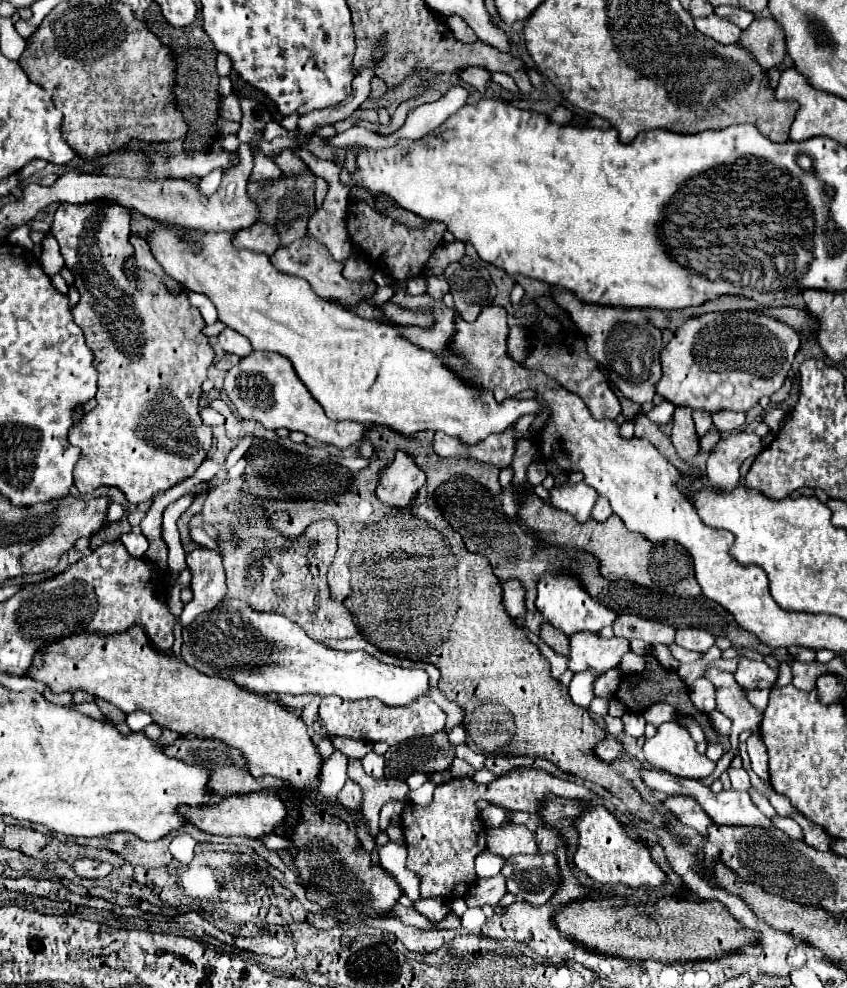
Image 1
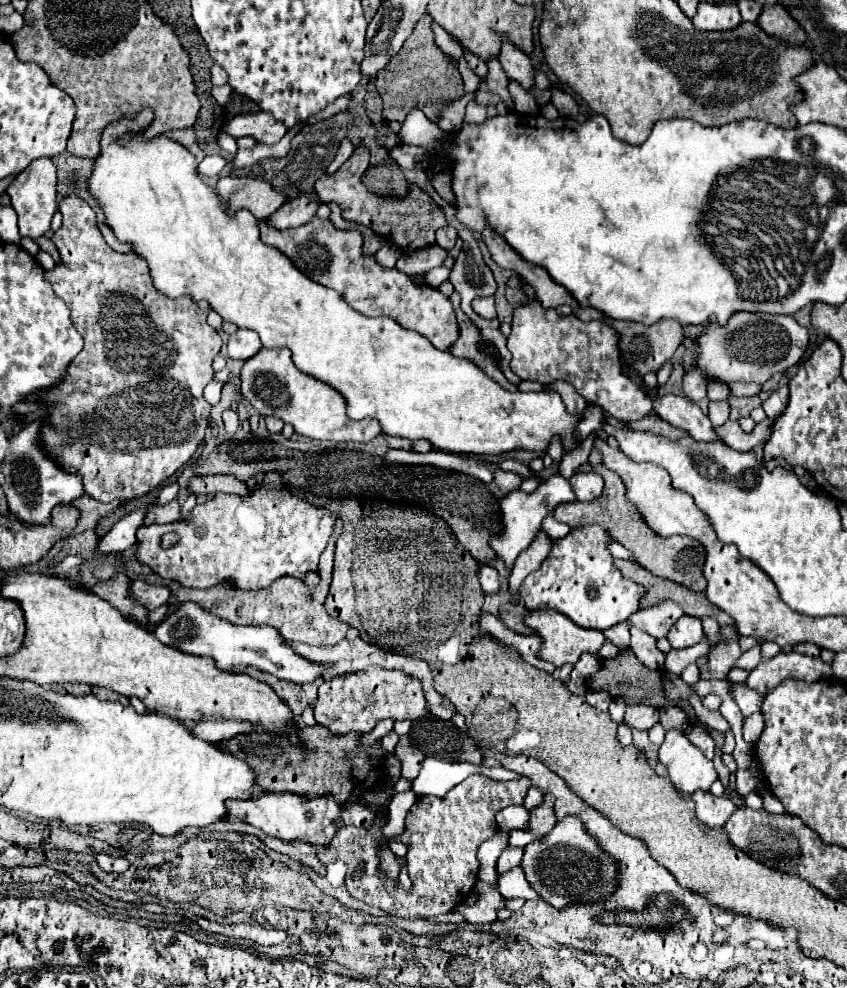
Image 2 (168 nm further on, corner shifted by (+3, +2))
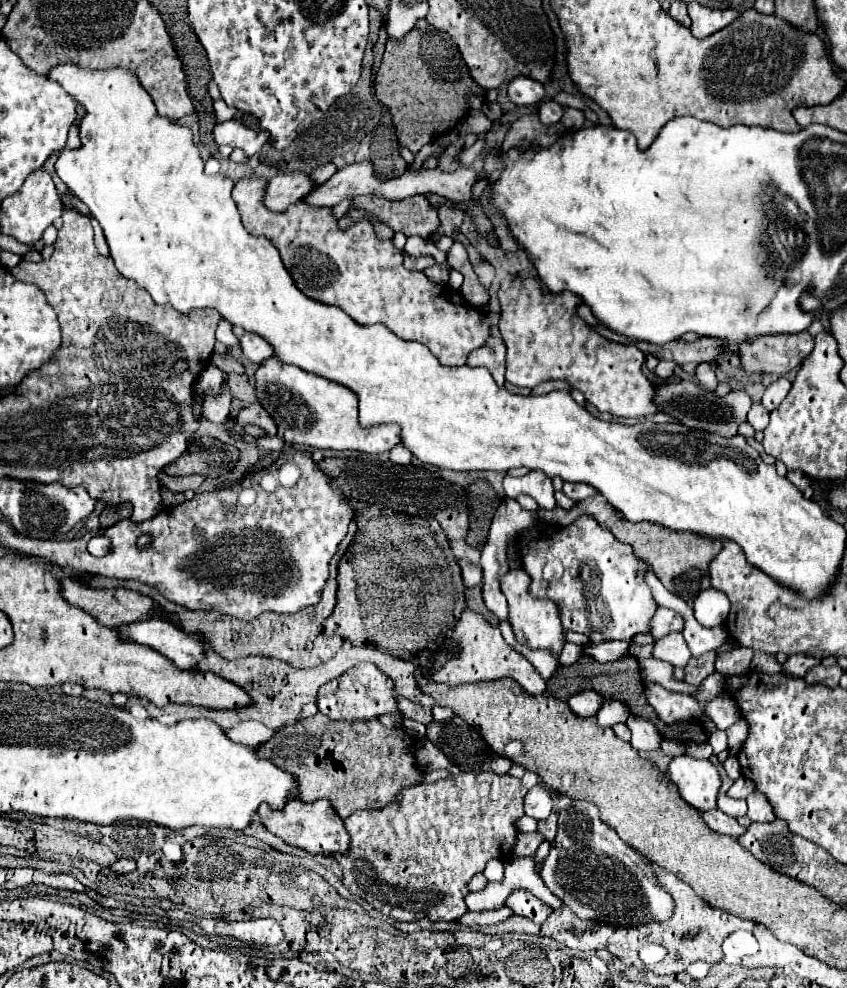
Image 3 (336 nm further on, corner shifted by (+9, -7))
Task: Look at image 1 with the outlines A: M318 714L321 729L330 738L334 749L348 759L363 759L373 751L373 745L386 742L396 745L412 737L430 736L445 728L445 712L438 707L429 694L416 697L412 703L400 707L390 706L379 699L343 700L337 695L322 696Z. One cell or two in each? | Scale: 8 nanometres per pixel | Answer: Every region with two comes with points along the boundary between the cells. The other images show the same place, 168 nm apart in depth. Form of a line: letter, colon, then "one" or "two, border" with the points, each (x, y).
A: two, border (330, 738), (332, 736), (342, 736), (351, 739), (360, 738), (374, 743)

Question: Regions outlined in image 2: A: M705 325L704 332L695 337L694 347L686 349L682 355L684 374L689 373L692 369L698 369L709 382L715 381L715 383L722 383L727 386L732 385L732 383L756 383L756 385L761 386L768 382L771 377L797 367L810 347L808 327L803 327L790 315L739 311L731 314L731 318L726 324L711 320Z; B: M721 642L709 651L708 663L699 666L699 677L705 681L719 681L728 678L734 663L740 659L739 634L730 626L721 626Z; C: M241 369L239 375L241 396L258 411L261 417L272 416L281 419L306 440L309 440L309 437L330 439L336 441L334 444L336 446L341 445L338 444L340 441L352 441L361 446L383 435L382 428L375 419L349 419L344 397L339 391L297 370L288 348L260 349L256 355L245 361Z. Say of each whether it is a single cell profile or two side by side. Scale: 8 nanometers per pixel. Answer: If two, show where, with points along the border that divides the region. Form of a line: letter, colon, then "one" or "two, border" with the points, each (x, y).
A: one
B: one
C: one

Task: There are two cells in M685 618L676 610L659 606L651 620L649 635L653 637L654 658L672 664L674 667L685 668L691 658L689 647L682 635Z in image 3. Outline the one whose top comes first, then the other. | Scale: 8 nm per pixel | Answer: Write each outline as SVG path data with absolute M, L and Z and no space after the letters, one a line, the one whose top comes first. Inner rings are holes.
M659 606L651 620L649 635L653 637L654 641L660 640L672 632L682 633L684 625L685 618L682 614L678 614L676 610L671 610L671 608Z
M672 632L653 643L654 658L672 664L674 667L685 668L691 658L689 647L684 636L679 632Z

